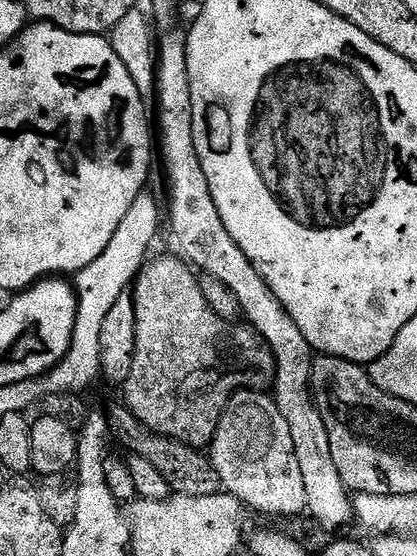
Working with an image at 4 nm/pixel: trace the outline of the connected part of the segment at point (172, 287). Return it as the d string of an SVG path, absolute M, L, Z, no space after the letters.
M155 255L149 262L143 264L142 271L138 273L133 285L132 295L136 306L136 316L138 318L138 329L136 330L136 358L132 362L130 376L124 382L126 397L124 403L135 413L135 415L145 418L152 425L155 433L162 433L174 440L180 440L186 444L195 446L206 446L213 441L215 434L218 433L218 426L222 423L222 416L230 404L230 399L234 393L245 389L247 386L262 386L266 379L273 377L276 372L275 355L269 345L264 341L260 333L255 332L245 323L238 322L233 325L231 332L218 332L220 320L211 308L204 290L199 273L181 255L178 256L158 256Z

